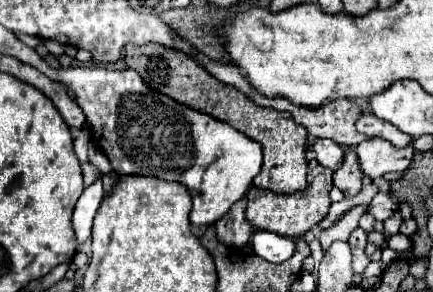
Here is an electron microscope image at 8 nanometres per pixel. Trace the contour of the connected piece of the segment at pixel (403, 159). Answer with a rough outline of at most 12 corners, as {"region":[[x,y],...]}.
{"region":[[381,138],[355,148],[365,176],[405,172],[415,148],[397,148]]}

